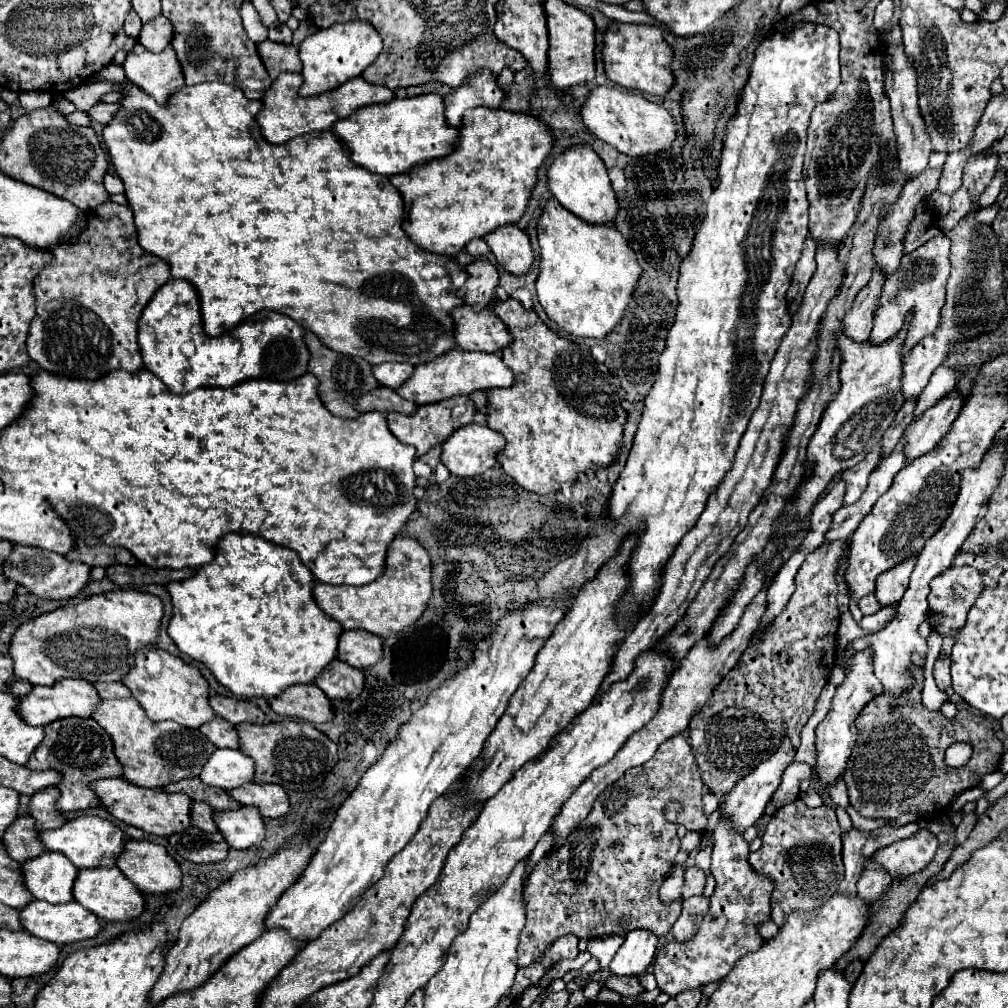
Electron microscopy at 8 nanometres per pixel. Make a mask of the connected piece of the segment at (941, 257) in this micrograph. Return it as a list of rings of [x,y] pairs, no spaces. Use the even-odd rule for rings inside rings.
[[[938,234],[928,244],[924,244],[920,250],[910,252],[908,256],[902,258],[900,268],[892,276],[888,276],[888,280],[884,284],[884,292],[880,296],[880,308],[876,310],[874,328],[872,328],[872,334],[868,340],[880,344],[880,342],[896,336],[896,332],[902,328],[904,318],[910,310],[914,310],[914,318],[912,318],[912,328],[908,328],[904,356],[910,352],[910,348],[916,342],[920,342],[924,336],[928,336],[936,330],[936,324],[940,320],[940,308],[944,306],[944,294],[946,294],[944,286],[946,286],[946,280],[950,274],[948,256],[950,256],[950,238],[944,234]]]

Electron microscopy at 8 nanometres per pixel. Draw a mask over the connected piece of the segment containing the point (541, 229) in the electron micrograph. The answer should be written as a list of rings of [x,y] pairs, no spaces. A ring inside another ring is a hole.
[[[554,198],[546,202],[538,218],[540,274],[536,296],[546,314],[568,334],[604,338],[624,316],[632,288],[640,278],[636,254],[626,238],[610,224],[596,226],[576,218]]]

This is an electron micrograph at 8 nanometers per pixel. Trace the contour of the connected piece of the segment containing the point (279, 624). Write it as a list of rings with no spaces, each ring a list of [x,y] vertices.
[[[228,532],[228,536],[218,540],[212,564],[206,564],[184,582],[168,582],[172,598],[168,636],[182,654],[202,662],[234,696],[262,696],[272,700],[288,686],[314,682],[314,678],[336,658],[342,628],[312,600],[312,586],[312,572],[300,564],[300,558],[290,548],[280,548],[268,540],[260,540],[260,536]]]

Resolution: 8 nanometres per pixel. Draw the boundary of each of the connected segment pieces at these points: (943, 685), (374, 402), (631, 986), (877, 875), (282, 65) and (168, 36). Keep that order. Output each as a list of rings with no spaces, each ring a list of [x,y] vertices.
[[[938,656],[934,662],[934,680],[940,690],[946,690],[950,686],[950,658]]]
[[[380,386],[380,388],[374,388],[372,392],[368,392],[366,396],[362,396],[362,398],[356,402],[356,410],[358,410],[358,412],[378,410],[378,412],[412,414],[412,412],[416,410],[416,404],[400,398],[392,388]]]
[[[608,976],[604,986],[612,992],[618,992],[622,996],[632,996],[632,994],[640,994],[644,992],[644,988],[640,986],[638,978],[632,978],[632,976]]]
[[[868,858],[864,872],[860,874],[858,880],[858,896],[864,900],[878,900],[884,892],[884,888],[888,888],[890,884],[890,876],[888,872],[884,872],[884,868],[880,864],[876,864],[872,858]]]
[[[264,40],[258,44],[258,54],[272,80],[280,72],[300,72],[302,70],[302,62],[298,58],[296,46],[286,46],[286,44],[278,44],[272,40]]]
[[[162,14],[142,24],[142,30],[138,34],[138,42],[150,52],[160,52],[160,48],[166,48],[170,44],[170,40],[172,40],[172,24],[168,24],[168,18]]]

